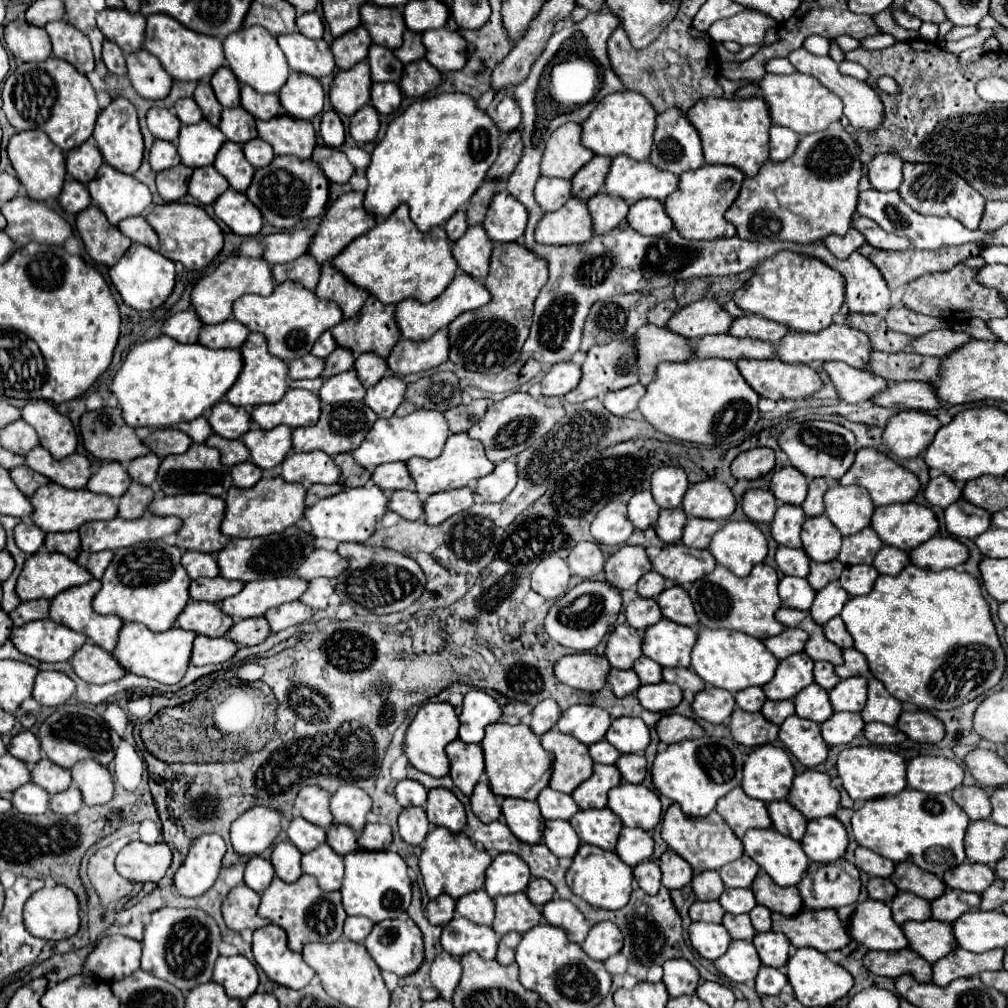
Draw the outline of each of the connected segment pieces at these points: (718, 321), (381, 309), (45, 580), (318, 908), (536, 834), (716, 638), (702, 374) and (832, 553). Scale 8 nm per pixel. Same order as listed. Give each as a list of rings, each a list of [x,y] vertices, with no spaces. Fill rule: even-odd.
[[[712,299],[696,301],[670,317],[666,329],[684,337],[684,339],[700,339],[704,335],[728,333],[728,325],[732,317]]]
[[[368,297],[362,311],[352,321],[338,323],[330,333],[338,347],[350,349],[356,355],[372,351],[380,357],[388,357],[400,339],[392,317],[394,309],[394,305],[382,305],[374,297]]]
[[[38,551],[38,553],[26,557],[24,569],[22,569],[18,583],[16,583],[16,595],[20,597],[20,601],[32,601],[32,599],[40,599],[40,597],[52,599],[58,593],[62,593],[64,589],[88,583],[90,579],[92,577],[88,577],[88,573],[84,573],[84,569],[78,569],[78,565],[72,559],[64,557],[62,553]]]
[[[302,875],[294,883],[286,883],[282,879],[274,879],[266,893],[262,895],[262,903],[258,909],[260,917],[270,919],[280,925],[288,933],[288,947],[292,951],[302,951],[308,943],[332,943],[342,937],[342,927],[346,919],[346,911],[342,907],[340,893],[326,893],[318,887],[316,877]]]
[[[504,799],[502,813],[512,833],[524,843],[540,843],[544,831],[544,817],[536,801],[526,799]]]
[[[702,629],[696,641],[696,649],[692,649],[692,669],[710,685],[726,689],[730,693],[742,691],[752,685],[766,685],[778,667],[778,659],[768,653],[764,643],[756,637],[750,637],[740,631],[726,629]]]
[[[690,359],[682,363],[660,363],[656,367],[654,381],[646,385],[646,395],[638,403],[638,411],[656,431],[668,435],[672,441],[688,441],[706,447],[730,449],[752,437],[754,425],[758,421],[758,401],[760,395],[744,381],[734,363],[724,359]]]
[[[826,515],[810,517],[802,529],[802,545],[812,561],[834,561],[840,551],[842,535]]]

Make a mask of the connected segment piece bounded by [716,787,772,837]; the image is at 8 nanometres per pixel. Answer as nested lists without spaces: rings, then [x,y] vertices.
[[[736,787],[728,795],[724,795],[718,801],[716,811],[724,817],[724,821],[730,825],[736,837],[742,837],[748,829],[772,827],[770,815],[766,811],[766,803],[758,799],[750,799],[742,791],[742,787]]]

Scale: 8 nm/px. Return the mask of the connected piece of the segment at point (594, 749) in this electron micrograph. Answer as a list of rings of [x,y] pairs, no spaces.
[[[602,739],[590,747],[590,757],[596,763],[616,763],[620,757],[620,751],[616,747],[612,747],[606,739]]]

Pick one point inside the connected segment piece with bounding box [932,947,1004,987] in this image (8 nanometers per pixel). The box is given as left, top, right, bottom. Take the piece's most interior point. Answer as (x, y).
(960, 963)

